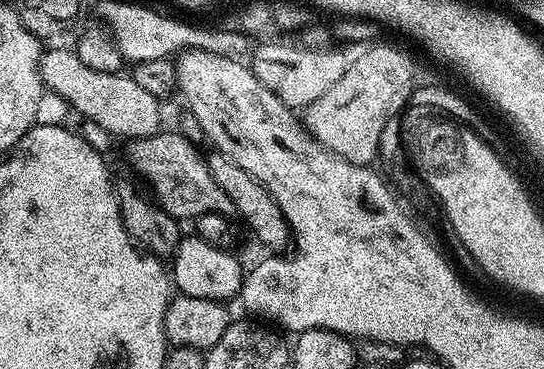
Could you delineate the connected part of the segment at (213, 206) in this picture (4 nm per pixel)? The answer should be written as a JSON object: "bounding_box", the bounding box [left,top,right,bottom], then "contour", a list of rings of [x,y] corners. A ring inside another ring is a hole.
{"bounding_box":[128,131,236,223],"contour":[[[161,131],[149,137],[135,138],[129,145],[132,145],[128,153],[132,156],[133,167],[148,180],[149,187],[156,192],[155,204],[163,212],[181,223],[187,222],[187,217],[197,219],[204,213],[235,214],[236,208],[234,203],[230,203],[230,195],[214,183],[205,154],[200,154],[182,134]]]}

